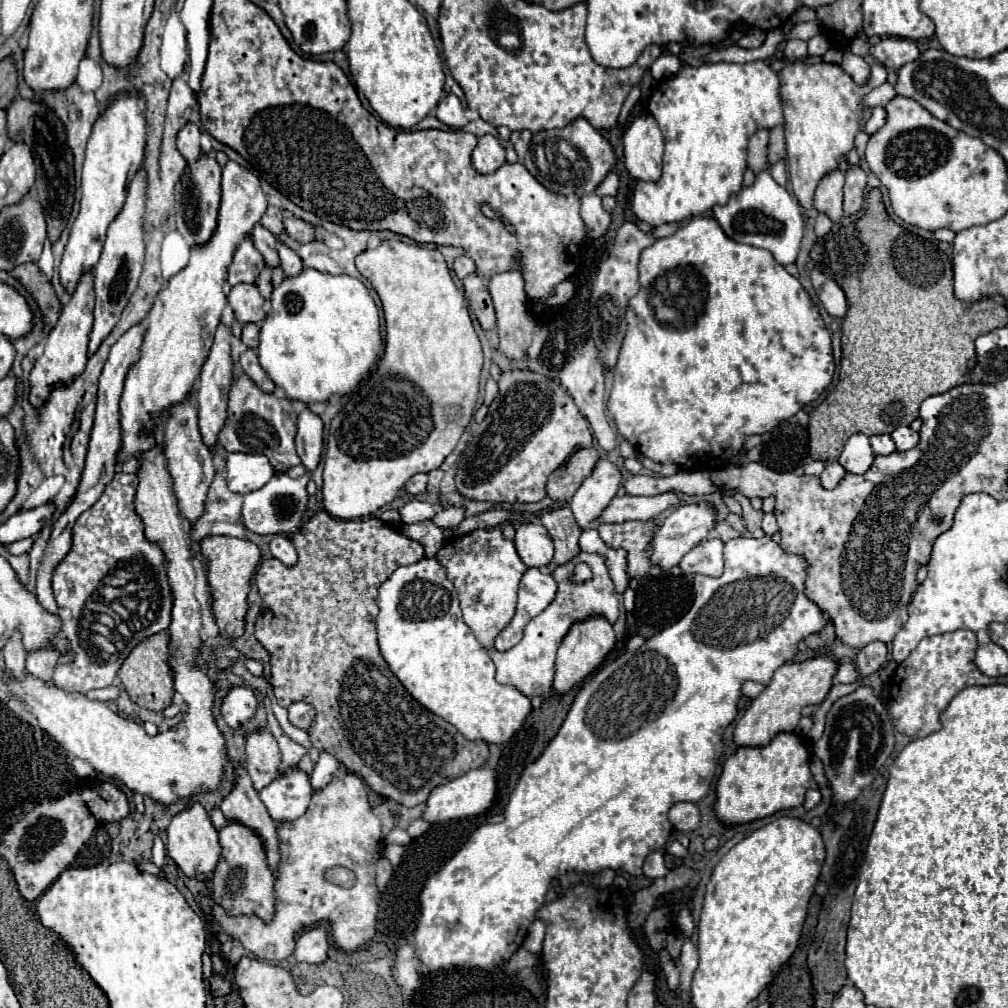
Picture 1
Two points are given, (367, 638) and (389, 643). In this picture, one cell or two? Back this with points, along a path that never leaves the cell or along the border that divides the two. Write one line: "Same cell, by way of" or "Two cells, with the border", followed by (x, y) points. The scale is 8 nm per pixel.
Two cells, with the border (408, 566), (399, 566), (379, 586), (377, 598), (379, 613), (376, 617), (378, 645), (391, 672), (399, 679), (405, 690), (430, 712)

